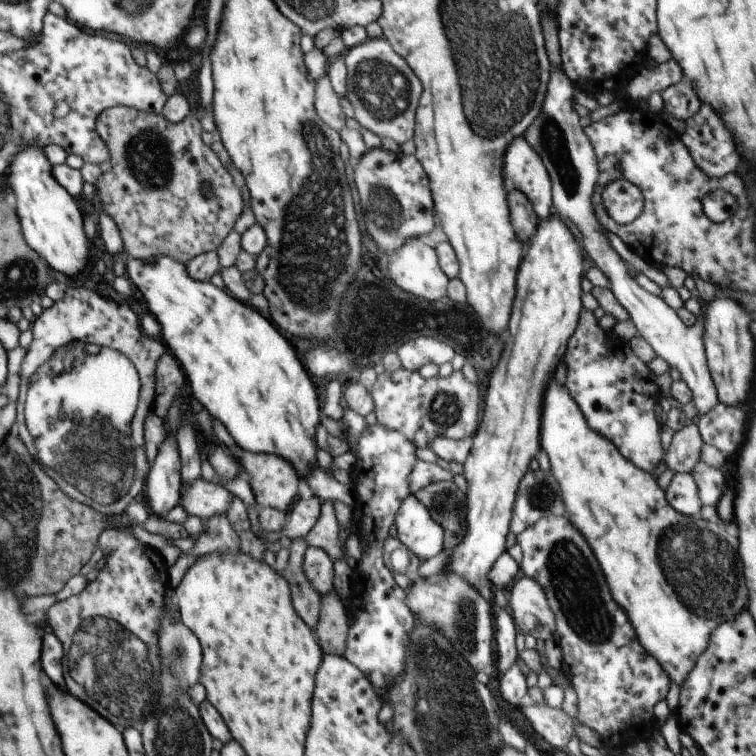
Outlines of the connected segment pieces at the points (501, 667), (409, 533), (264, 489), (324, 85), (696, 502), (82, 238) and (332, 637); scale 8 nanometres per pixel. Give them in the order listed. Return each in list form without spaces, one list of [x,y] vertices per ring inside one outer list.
[[[494,606],[493,612],[496,677],[499,678],[504,672],[508,672],[512,668],[512,664],[517,660],[516,636],[518,631],[508,610]]]
[[[409,495],[400,504],[394,524],[398,540],[421,560],[426,561],[444,550],[442,526],[434,522],[414,495]]]
[[[214,420],[212,424],[214,424],[213,431],[216,440],[225,447],[228,446],[231,454],[240,462],[243,474],[252,488],[258,506],[262,509],[271,507],[272,509],[288,514],[291,506],[299,498],[298,486],[300,486],[300,480],[298,480],[298,474],[294,472],[294,468],[292,468],[286,460],[282,460],[282,458],[278,458],[278,456],[254,454],[254,452],[240,450],[240,448],[234,444],[232,436],[228,436],[228,430],[226,430],[220,422]]]
[[[327,77],[316,80],[314,108],[318,117],[334,130],[340,131],[346,125],[346,116],[340,105],[340,97],[334,91]]]
[[[676,473],[667,490],[666,499],[679,514],[699,517],[702,509],[698,488],[690,473]]]
[[[22,146],[14,160],[10,162],[7,176],[7,189],[14,195],[14,208],[20,230],[26,244],[34,250],[55,272],[66,276],[78,276],[86,268],[90,259],[90,241],[86,237],[83,212],[52,176],[52,166],[40,146]]]
[[[335,592],[321,597],[316,640],[326,655],[345,654],[349,620],[343,604],[343,600]]]

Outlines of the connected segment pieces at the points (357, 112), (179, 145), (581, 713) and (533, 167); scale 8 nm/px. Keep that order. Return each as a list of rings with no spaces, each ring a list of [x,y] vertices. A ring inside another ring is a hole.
[[[371,38],[368,42],[347,48],[341,55],[348,70],[346,97],[354,109],[354,118],[367,130],[377,136],[390,138],[398,145],[414,137],[414,112],[418,108],[418,98],[422,94],[420,80],[410,70],[404,58],[394,54],[390,44],[383,38]],[[390,66],[396,66],[398,74],[390,74]],[[400,90],[400,92],[398,92]]]
[[[116,106],[104,110],[96,120],[97,134],[102,138],[102,142],[106,144],[108,148],[108,154],[110,154],[110,162],[112,164],[111,169],[103,173],[101,172],[100,178],[96,180],[95,189],[100,197],[102,204],[102,210],[115,222],[117,225],[122,241],[124,242],[124,250],[131,259],[155,260],[158,256],[170,256],[182,264],[187,264],[192,258],[199,256],[206,252],[217,252],[218,248],[224,242],[224,238],[233,231],[235,223],[238,221],[239,215],[242,214],[244,208],[244,200],[242,200],[241,192],[234,184],[234,180],[230,175],[230,172],[224,168],[222,162],[218,159],[216,154],[212,151],[211,146],[206,146],[202,141],[203,128],[196,114],[188,112],[186,118],[182,122],[173,124],[164,118],[161,114],[144,113],[138,110]],[[204,184],[208,184],[212,188],[212,194],[206,196],[204,192]]]
[[[550,516],[538,520],[529,529],[516,535],[516,542],[522,548],[524,556],[519,565],[521,574],[536,580],[542,586],[548,606],[554,614],[555,639],[563,653],[560,670],[576,690],[578,720],[600,735],[605,749],[623,748],[626,743],[633,741],[648,742],[658,727],[654,706],[667,698],[671,679],[658,660],[653,659],[639,644],[628,616],[610,596],[604,574],[588,542],[566,518],[558,516],[552,516],[552,520]]]
[[[521,135],[508,144],[508,180],[520,190],[539,219],[546,219],[554,212],[552,182],[542,166],[540,156]]]

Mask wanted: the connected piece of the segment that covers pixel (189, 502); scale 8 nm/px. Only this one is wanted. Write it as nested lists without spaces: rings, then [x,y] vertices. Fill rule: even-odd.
[[[200,477],[188,486],[181,484],[179,504],[184,506],[188,515],[208,520],[208,518],[226,514],[234,497],[232,492],[218,482],[208,482]]]

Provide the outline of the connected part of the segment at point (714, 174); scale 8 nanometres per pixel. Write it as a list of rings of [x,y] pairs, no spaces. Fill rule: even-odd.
[[[702,104],[702,108],[694,114],[693,118],[684,120],[684,130],[679,135],[682,144],[686,146],[686,150],[690,151],[694,164],[708,178],[723,178],[728,172],[734,172],[738,168],[740,156],[736,152],[734,138],[732,138],[732,134],[728,136],[728,130],[726,130],[722,118],[710,106]]]

